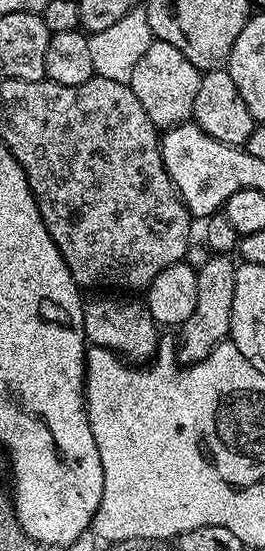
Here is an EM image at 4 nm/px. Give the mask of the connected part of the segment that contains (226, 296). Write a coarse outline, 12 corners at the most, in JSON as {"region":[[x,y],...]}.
{"region":[[212,255],[196,269],[198,299],[178,329],[185,366],[230,331],[238,265]]}

